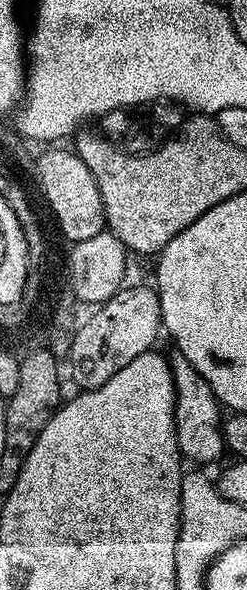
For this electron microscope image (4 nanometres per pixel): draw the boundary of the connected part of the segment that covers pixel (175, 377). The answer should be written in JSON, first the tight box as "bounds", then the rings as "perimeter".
{"bounds":[170,353,226,464],"perimeter":[[[176,353],[171,356],[170,362],[172,365],[172,380],[176,390],[174,425],[176,426],[178,449],[185,460],[193,459],[196,462],[193,464],[212,463],[226,451],[221,431],[221,404],[218,402],[215,393],[210,389],[210,385],[206,385],[202,373],[198,373],[198,369],[194,369],[194,365],[190,365],[190,361],[186,361],[186,357]]]}

